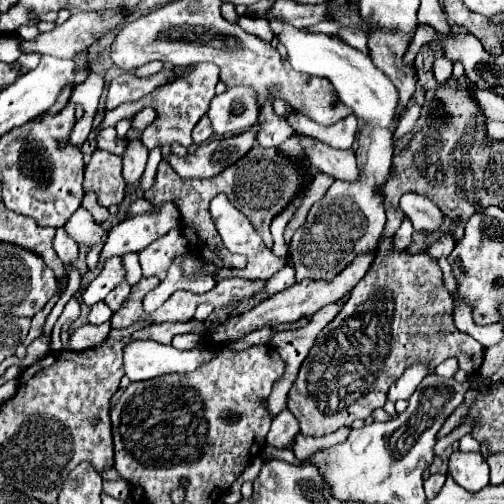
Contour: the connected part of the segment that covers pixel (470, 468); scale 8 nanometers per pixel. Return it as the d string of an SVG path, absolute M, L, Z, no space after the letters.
M454 452L448 460L448 474L452 474L452 478L468 492L480 492L480 488L490 484L488 464L482 454Z

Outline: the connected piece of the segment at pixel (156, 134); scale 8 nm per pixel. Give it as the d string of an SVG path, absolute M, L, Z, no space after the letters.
M194 64L194 66L188 66L188 70L180 78L176 78L174 82L170 82L170 84L166 84L162 88L156 88L154 92L150 92L148 96L144 96L144 98L140 98L136 102L124 103L113 110L106 111L99 130L101 131L107 127L115 127L120 120L128 118L129 113L137 111L137 107L139 106L152 106L158 116L144 130L144 136L142 136L144 146L146 148L160 148L164 144L168 144L168 146L182 144L182 146L188 148L192 144L190 132L196 126L196 122L206 114L208 104L214 98L216 84L218 84L218 68L214 64Z

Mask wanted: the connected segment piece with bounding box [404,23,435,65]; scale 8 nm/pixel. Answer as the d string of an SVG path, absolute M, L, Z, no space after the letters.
M418 24L414 34L414 38L409 46L408 52L404 56L406 65L412 65L415 61L416 55L423 45L428 44L434 36L434 28L430 24Z

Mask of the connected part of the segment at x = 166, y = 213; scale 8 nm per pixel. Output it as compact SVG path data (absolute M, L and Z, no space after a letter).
M171 202L156 207L156 212L132 216L124 222L116 224L108 232L108 242L104 244L104 250L100 254L100 264L96 272L88 272L82 278L82 288L88 286L96 278L96 274L102 268L102 262L110 256L124 256L128 252L140 252L160 236L168 234L172 228L180 226L180 214Z

